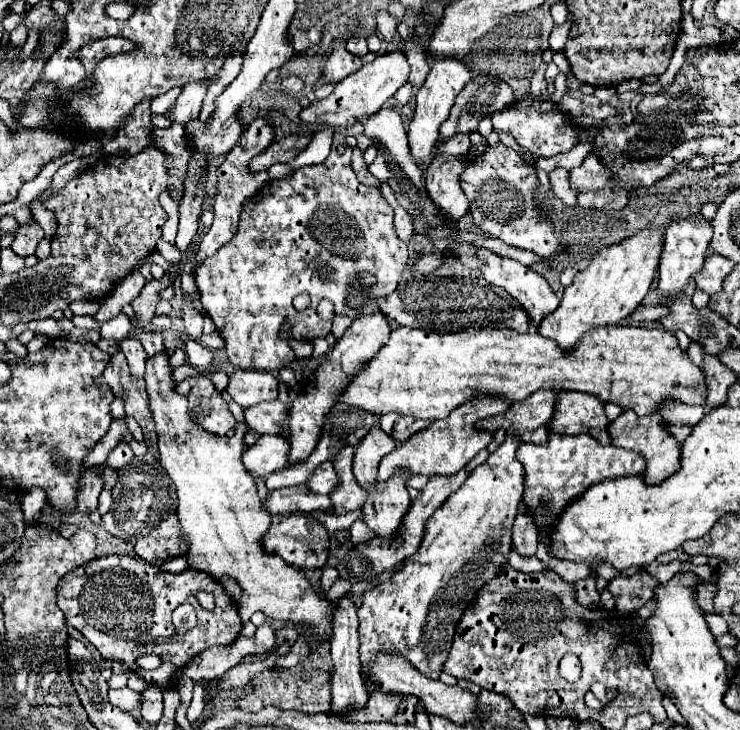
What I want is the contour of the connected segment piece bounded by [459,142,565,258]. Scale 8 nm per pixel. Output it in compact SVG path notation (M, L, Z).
M501 142L495 146L487 146L481 156L469 152L465 160L467 170L461 174L459 182L471 202L469 210L473 222L483 230L483 234L499 238L509 246L531 250L543 258L565 252L565 246L557 242L553 234L553 226L549 226L547 220L541 220L541 212L535 208L533 192L539 182L531 164L527 164L515 150L503 146Z

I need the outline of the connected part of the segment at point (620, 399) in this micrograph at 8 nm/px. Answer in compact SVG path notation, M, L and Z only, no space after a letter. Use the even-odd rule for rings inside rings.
M613 324L585 334L585 342L581 342L581 346L577 346L577 350L571 350L569 354L563 354L553 340L539 336L535 330L517 334L509 328L473 328L455 334L435 334L429 330L399 326L391 332L387 344L369 362L363 364L357 378L349 382L349 386L339 394L337 402L359 406L361 410L375 414L397 412L415 418L439 420L445 418L453 408L469 400L469 396L497 394L515 402L529 398L541 388L581 390L597 394L603 402L617 402L623 408L633 408L639 416L655 414L665 402L705 406L707 400L705 374L689 358L689 354L679 348L673 332L661 328Z

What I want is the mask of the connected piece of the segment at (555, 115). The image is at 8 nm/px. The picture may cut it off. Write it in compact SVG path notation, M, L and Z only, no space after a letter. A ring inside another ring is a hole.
M525 96L523 100L513 102L505 110L495 112L491 116L491 120L493 120L493 130L497 134L501 134L501 132L511 134L517 140L519 146L523 146L525 150L531 152L533 158L555 156L555 154L561 154L561 152L569 152L577 142L577 134L573 132L571 122L567 124L565 112L561 112L561 108L551 100L543 102L543 100L535 100L531 96Z

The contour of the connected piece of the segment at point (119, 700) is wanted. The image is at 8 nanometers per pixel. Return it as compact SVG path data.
M129 686L119 688L119 690L109 690L109 702L113 706L125 710L125 712L131 712L131 710L139 708L141 706L141 698L143 698L143 694L131 690Z

